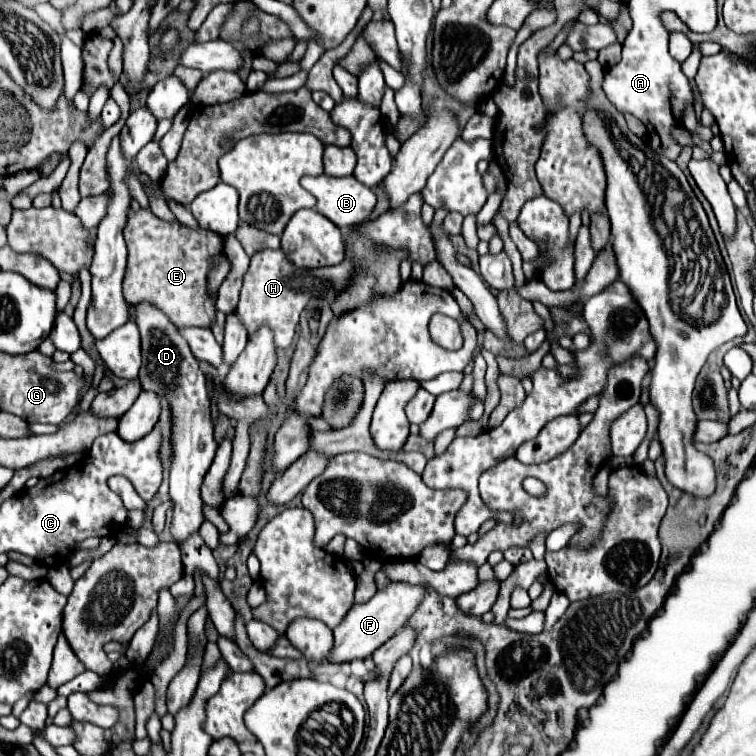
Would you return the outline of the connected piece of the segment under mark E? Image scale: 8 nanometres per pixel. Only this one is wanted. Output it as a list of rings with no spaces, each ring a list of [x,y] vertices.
[[[138,210],[128,214],[128,224],[124,228],[124,240],[128,246],[128,272],[124,276],[124,298],[130,306],[140,302],[156,304],[178,328],[186,326],[210,326],[214,322],[214,300],[206,292],[206,274],[214,256],[222,252],[222,236],[208,230],[190,230],[180,222],[164,222],[150,210]]]

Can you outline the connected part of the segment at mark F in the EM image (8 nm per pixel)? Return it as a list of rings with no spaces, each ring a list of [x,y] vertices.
[[[388,584],[384,590],[378,590],[366,604],[354,604],[344,620],[334,628],[334,646],[332,652],[324,658],[326,664],[344,664],[352,660],[368,658],[376,648],[380,648],[388,638],[392,638],[410,618],[414,608],[422,602],[426,588],[412,584]]]

